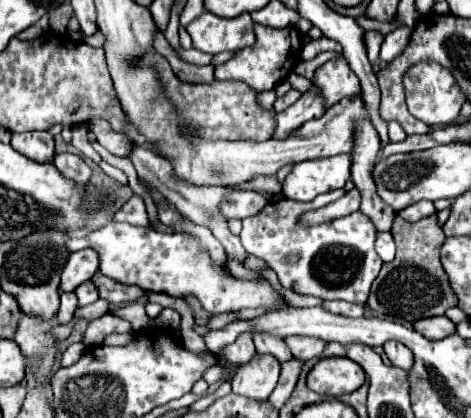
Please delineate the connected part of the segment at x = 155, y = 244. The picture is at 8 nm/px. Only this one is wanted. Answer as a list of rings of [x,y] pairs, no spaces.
[[[109,221],[105,227],[101,227],[101,229],[97,229],[97,231],[91,231],[87,237],[85,237],[87,241],[89,241],[89,247],[93,249],[93,251],[97,251],[99,253],[99,271],[103,273],[103,275],[107,275],[107,277],[111,277],[113,281],[119,281],[119,283],[125,283],[125,285],[137,285],[137,287],[141,287],[143,291],[157,291],[157,293],[167,293],[167,295],[171,295],[171,297],[181,297],[181,295],[193,295],[195,293],[195,297],[201,301],[201,305],[207,309],[207,311],[211,311],[213,315],[219,315],[219,313],[231,313],[231,311],[241,311],[241,309],[253,309],[253,307],[265,307],[267,311],[271,311],[271,307],[273,305],[281,305],[283,309],[285,309],[285,305],[283,305],[283,301],[281,301],[281,297],[271,289],[271,285],[267,283],[267,281],[241,281],[241,279],[235,279],[233,275],[229,275],[225,269],[221,269],[221,267],[211,267],[211,261],[207,259],[207,253],[199,247],[199,243],[195,243],[195,239],[189,239],[189,235],[175,235],[175,233],[159,233],[159,231],[155,231],[155,229],[151,229],[151,227],[137,227],[137,225],[129,225],[129,223],[119,223],[119,221]]]

